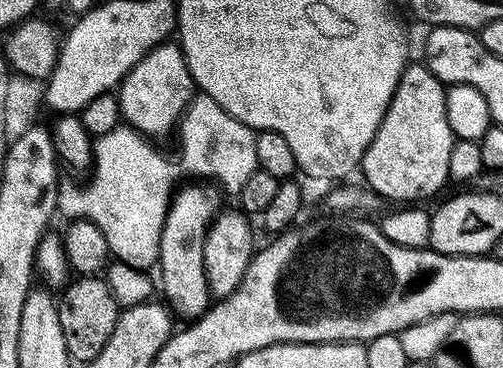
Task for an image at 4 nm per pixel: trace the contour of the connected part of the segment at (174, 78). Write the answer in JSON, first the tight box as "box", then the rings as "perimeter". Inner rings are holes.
{"box":[117,41,196,137],"perimeter":[[[171,41],[161,43],[125,76],[117,88],[122,122],[148,137],[167,135],[170,131],[172,134],[196,91],[183,50]]]}

